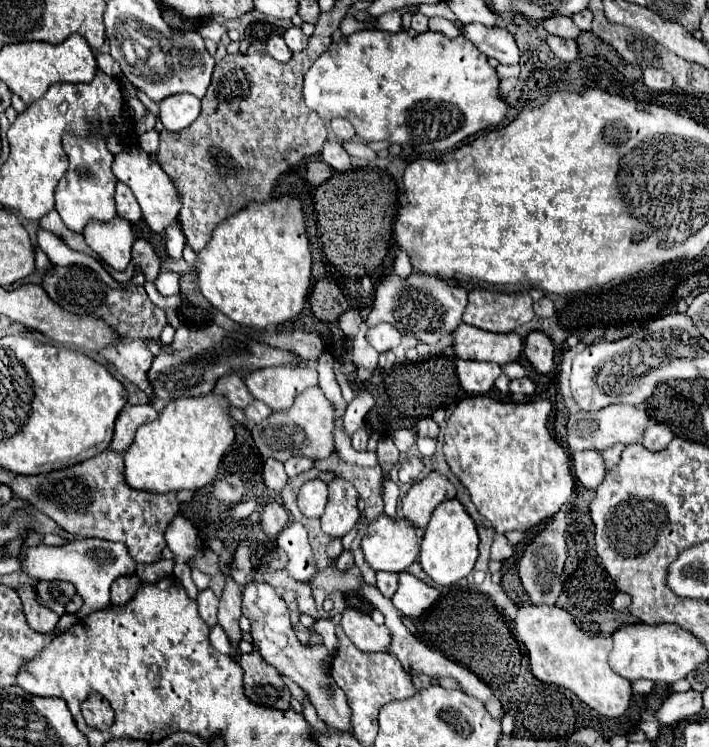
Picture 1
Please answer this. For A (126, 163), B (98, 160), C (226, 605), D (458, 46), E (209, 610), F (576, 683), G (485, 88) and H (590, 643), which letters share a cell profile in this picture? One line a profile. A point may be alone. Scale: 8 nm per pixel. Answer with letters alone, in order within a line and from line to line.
A
B
C
D G
E
F H

